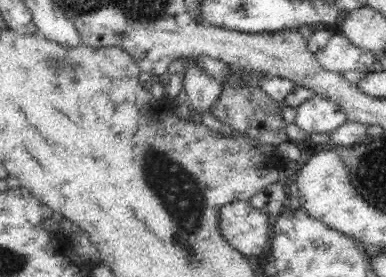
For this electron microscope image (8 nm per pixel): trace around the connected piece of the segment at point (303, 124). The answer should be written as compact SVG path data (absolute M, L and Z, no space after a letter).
M316 94L295 106L295 123L307 134L332 132L347 121L346 113L339 104Z

